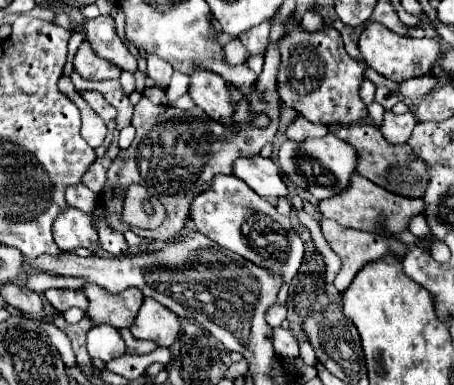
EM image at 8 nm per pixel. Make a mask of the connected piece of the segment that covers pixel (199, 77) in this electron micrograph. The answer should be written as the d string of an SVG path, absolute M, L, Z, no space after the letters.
M195 68L189 76L189 96L211 118L225 124L233 124L231 120L235 112L233 102L227 94L225 80L219 74L203 70L203 68Z

